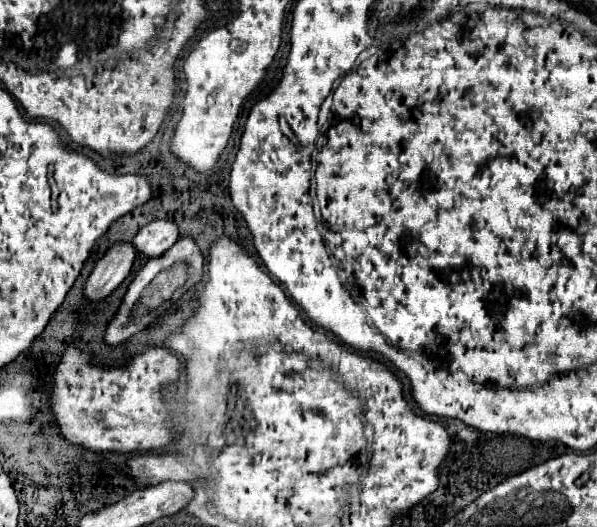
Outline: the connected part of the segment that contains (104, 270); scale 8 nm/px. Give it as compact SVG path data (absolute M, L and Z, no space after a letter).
M131 242L115 244L109 248L109 252L95 264L91 276L87 278L83 296L89 302L107 298L129 276L135 256L137 254L135 248L131 248Z

